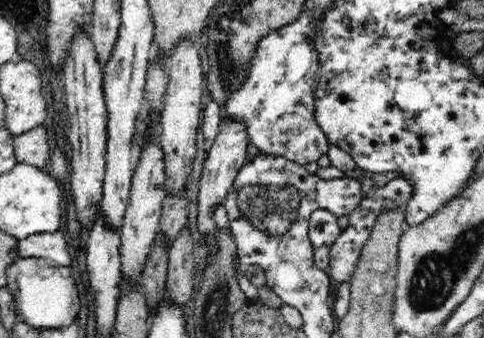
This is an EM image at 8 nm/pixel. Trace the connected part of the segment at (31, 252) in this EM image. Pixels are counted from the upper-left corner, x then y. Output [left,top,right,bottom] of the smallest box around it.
[17,230,71,267]

